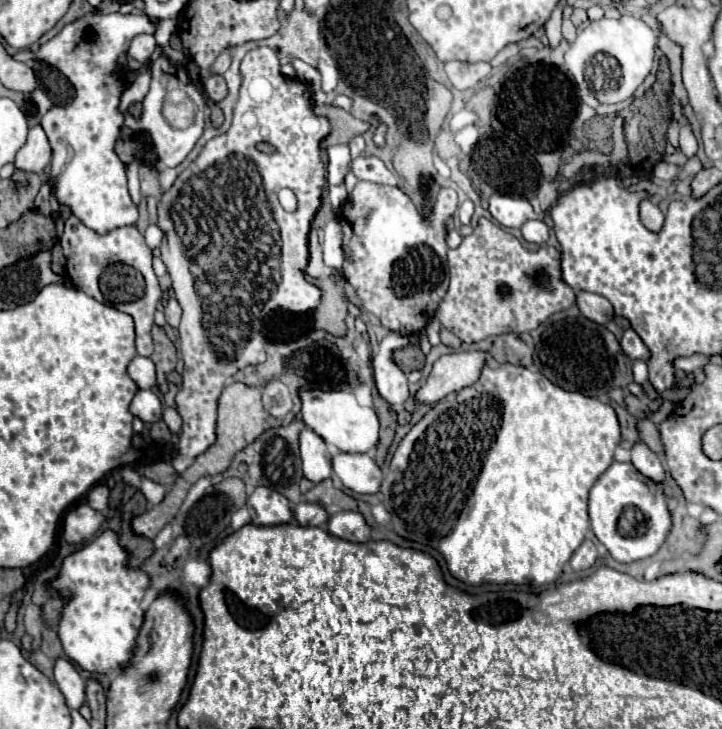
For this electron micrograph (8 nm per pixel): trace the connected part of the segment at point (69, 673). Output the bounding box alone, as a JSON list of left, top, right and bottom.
[54,660,84,710]

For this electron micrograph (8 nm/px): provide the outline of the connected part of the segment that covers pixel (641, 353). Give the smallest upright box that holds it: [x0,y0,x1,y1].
[620,328,650,360]

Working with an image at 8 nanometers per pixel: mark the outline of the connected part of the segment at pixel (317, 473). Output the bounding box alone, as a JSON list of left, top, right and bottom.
[300,428,332,482]

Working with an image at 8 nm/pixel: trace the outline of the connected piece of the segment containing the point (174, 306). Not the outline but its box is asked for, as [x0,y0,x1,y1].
[164,296,182,328]

